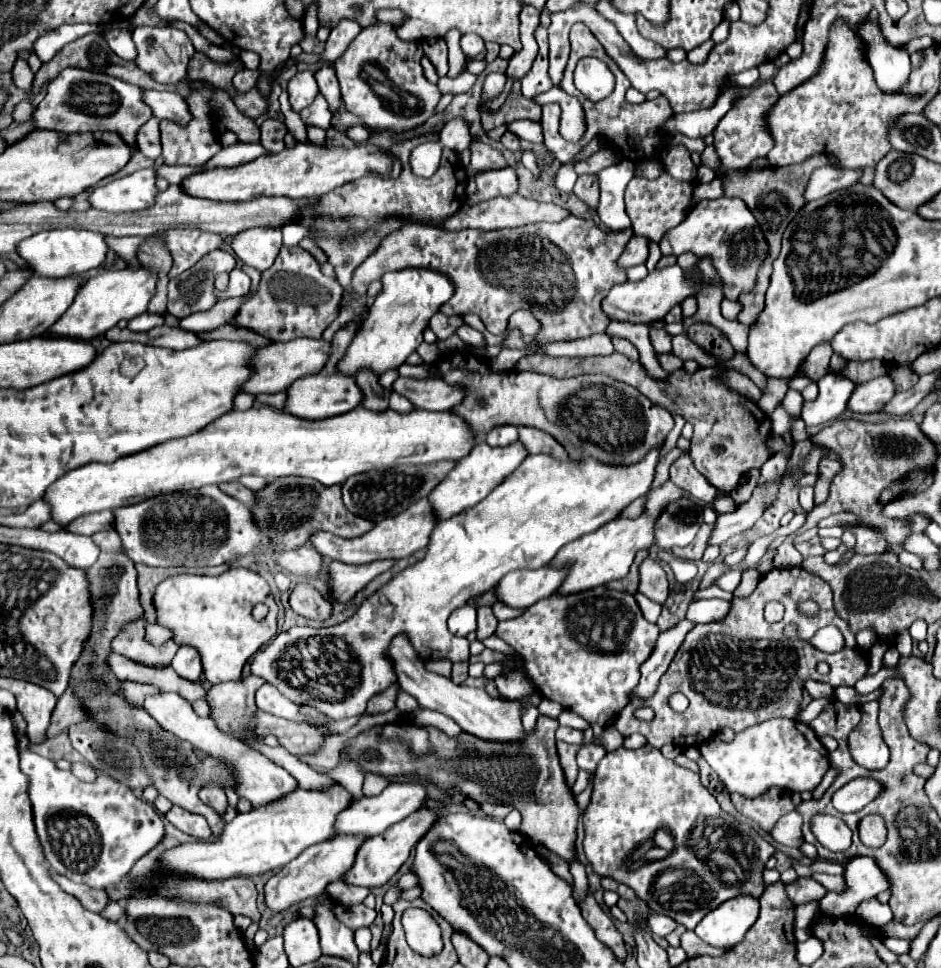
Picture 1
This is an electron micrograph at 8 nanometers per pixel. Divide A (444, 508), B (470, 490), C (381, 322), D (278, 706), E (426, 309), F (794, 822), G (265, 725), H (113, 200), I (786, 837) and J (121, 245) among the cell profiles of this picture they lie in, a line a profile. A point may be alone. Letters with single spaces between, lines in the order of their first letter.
A B
C E
D
F I
G
H
J

